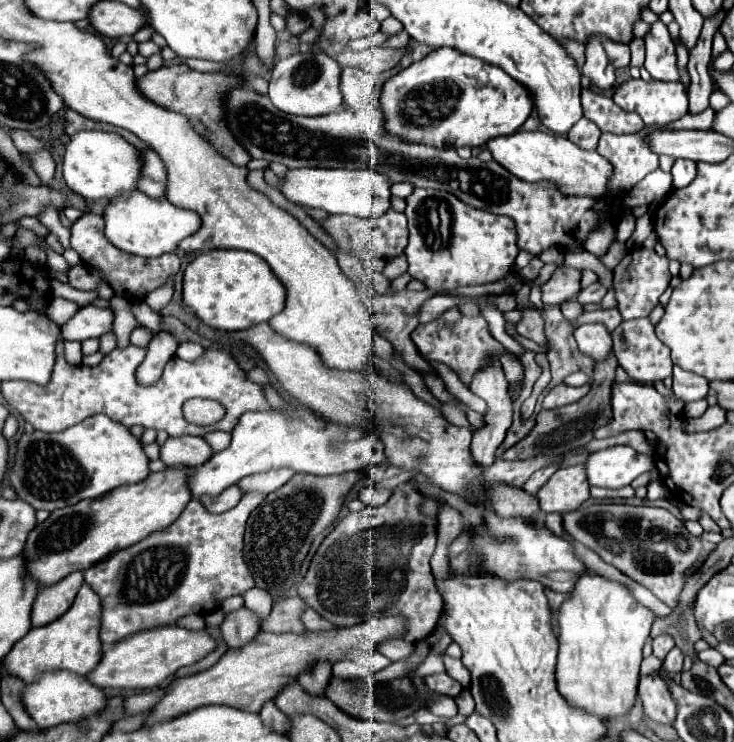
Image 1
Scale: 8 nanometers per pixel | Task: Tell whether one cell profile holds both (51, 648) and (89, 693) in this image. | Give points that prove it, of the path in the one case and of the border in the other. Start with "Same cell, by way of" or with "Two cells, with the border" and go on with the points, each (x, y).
Two cells, with the border (26, 684), (34, 682), (39, 676), (43, 675), (43, 672), (48, 672), (49, 670), (66, 670), (87, 677)

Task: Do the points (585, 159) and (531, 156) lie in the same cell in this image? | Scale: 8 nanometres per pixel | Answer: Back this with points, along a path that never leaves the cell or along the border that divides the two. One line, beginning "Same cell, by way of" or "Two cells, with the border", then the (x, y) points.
Same cell, by way of (547, 168)

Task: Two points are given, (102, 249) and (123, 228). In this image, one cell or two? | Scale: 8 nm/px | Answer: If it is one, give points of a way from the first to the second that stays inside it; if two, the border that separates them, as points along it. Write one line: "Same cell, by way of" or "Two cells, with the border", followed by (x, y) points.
Two cells, with the border (103, 215), (104, 233), (107, 240), (123, 250), (123, 252), (144, 256), (145, 258), (158, 258), (163, 254), (175, 251)

